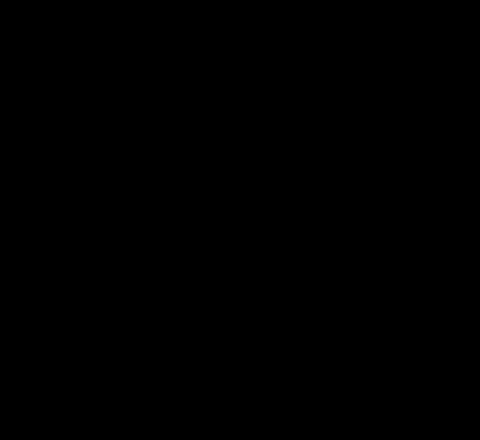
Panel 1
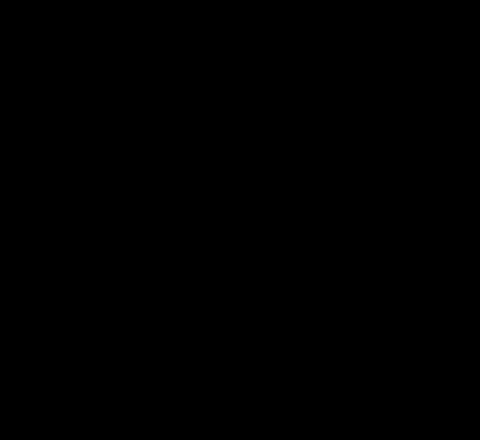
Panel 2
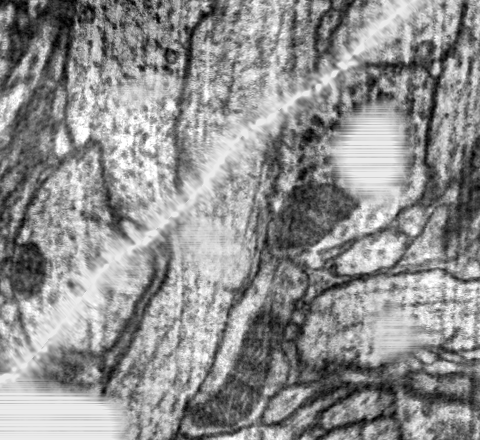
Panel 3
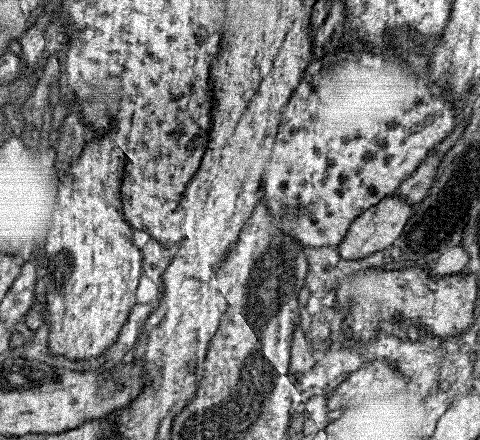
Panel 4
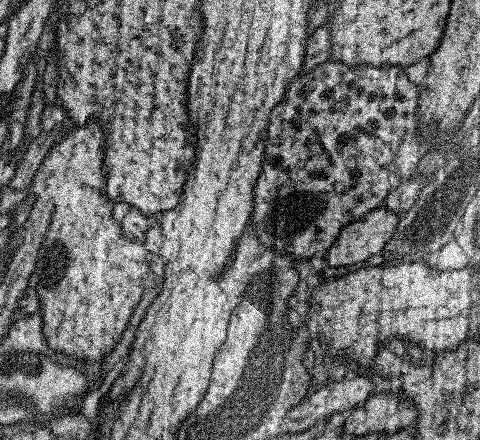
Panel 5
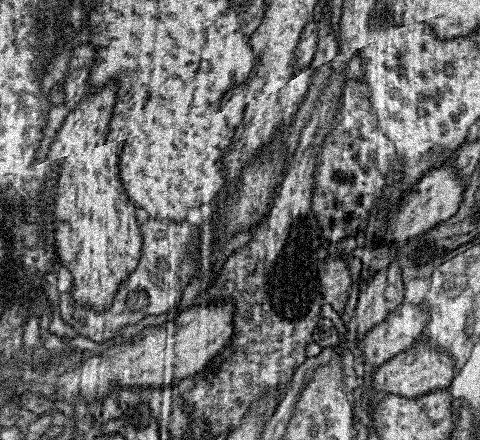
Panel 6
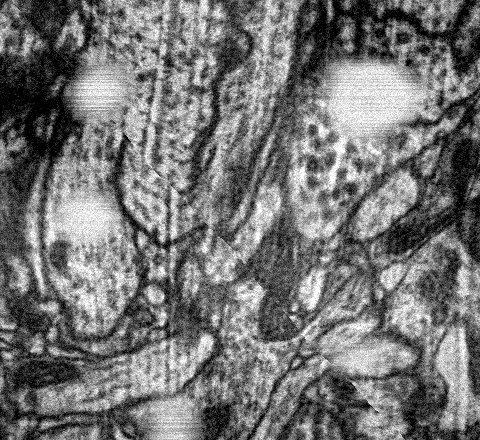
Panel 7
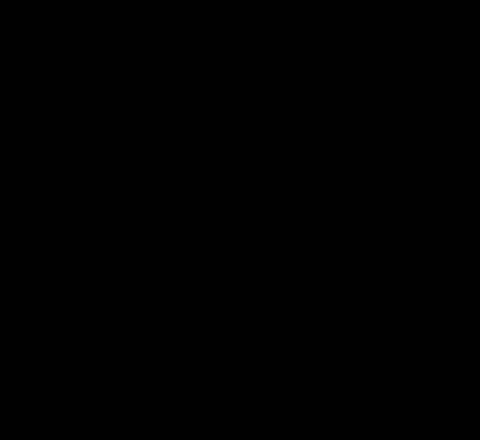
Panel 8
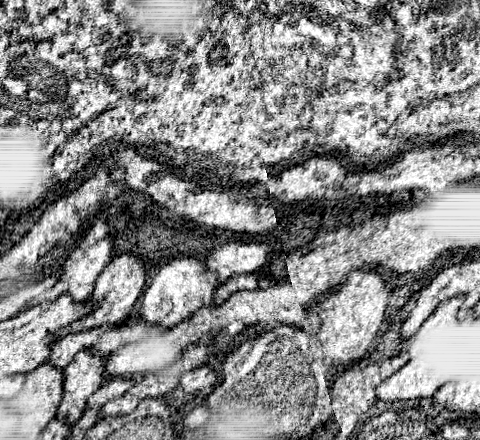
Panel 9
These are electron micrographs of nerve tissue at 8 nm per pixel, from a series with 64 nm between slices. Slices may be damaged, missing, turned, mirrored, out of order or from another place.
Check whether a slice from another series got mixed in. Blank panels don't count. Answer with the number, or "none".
9

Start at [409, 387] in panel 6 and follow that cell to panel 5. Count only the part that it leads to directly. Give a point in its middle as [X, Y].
[385, 414]

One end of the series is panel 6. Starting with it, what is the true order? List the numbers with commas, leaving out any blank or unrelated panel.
6, 7, 4, 5, 3

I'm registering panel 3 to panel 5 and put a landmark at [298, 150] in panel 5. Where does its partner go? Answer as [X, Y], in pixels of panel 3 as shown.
[323, 148]

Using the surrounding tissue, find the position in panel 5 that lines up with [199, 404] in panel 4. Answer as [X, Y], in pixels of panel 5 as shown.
[204, 404]

